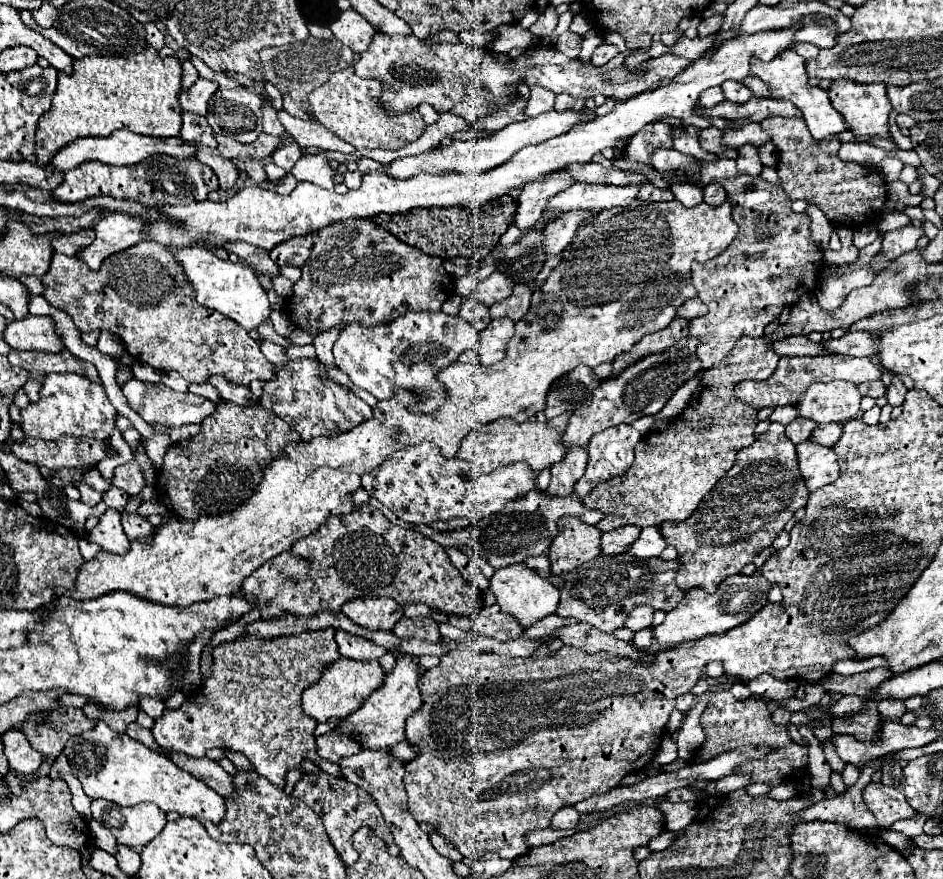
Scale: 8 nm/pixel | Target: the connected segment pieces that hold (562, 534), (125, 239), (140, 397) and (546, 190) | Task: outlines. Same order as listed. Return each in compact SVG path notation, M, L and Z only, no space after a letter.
M562 517L558 525L558 535L548 551L554 575L572 571L600 555L600 531L594 525L586 525L576 517Z
M120 213L106 215L94 225L94 231L98 235L94 243L88 245L82 253L78 253L78 257L86 265L90 265L90 269L100 269L102 261L112 253L140 243L144 239L144 225L146 223L138 217L122 217Z
M130 379L122 383L122 393L128 401L128 405L148 423L148 425L164 425L164 427L176 427L176 425L188 425L188 423L202 423L210 413L214 413L216 405L212 401L206 401L204 397L192 395L192 393L178 393L164 383L148 383Z
M554 177L554 181L538 181L526 185L526 189L522 189L520 197L516 199L518 209L514 213L514 225L524 231L532 229L538 223L542 209L546 207L546 201L572 183L574 181L566 181L566 177Z

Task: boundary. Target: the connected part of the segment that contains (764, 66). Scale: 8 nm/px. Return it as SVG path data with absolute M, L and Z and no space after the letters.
M788 49L786 53L778 55L770 63L754 59L752 61L752 73L766 83L766 87L770 89L770 97L772 99L790 101L794 107L798 107L802 111L802 119L806 121L806 125L808 125L808 129L810 129L814 139L824 139L828 135L838 135L842 131L848 131L848 127L844 123L844 117L832 107L832 103L828 99L828 91L824 91L820 87L810 87L808 85L808 75L804 59L794 49Z

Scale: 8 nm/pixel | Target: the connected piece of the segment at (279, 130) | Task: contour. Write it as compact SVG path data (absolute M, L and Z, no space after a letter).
M264 99L264 109L262 109L262 113L264 113L264 133L274 135L274 137L282 137L282 135L286 135L284 125L278 121L276 109L274 109L266 99Z

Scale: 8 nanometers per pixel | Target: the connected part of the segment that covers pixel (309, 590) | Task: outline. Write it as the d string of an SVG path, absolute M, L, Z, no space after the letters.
M370 503L360 505L348 515L328 519L318 531L300 539L290 553L282 553L282 557L268 561L266 565L262 565L262 569L256 569L250 577L246 577L242 583L242 591L256 595L262 619L282 617L282 613L294 613L296 617L310 617L310 613L318 613L322 609L330 609L338 613L346 601L356 599L356 597L366 597L366 595L390 597L400 605L418 601L446 615L470 615L472 617L484 607L482 593L460 575L460 571L450 563L450 559L446 557L444 549L438 543L434 543L432 539L424 537L418 531L408 531L390 523Z

